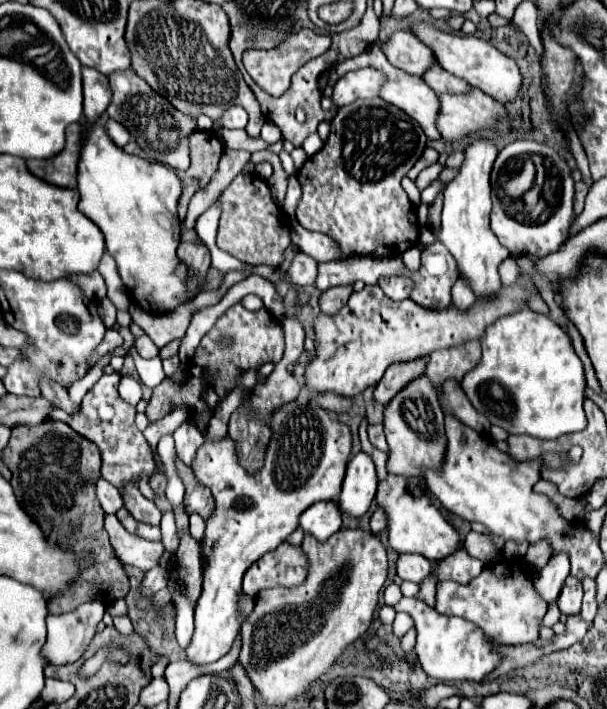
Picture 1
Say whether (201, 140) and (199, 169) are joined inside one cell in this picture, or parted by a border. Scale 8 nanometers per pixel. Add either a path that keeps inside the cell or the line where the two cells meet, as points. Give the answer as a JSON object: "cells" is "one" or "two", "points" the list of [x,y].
{"cells":"one","points":[[198,155]]}

